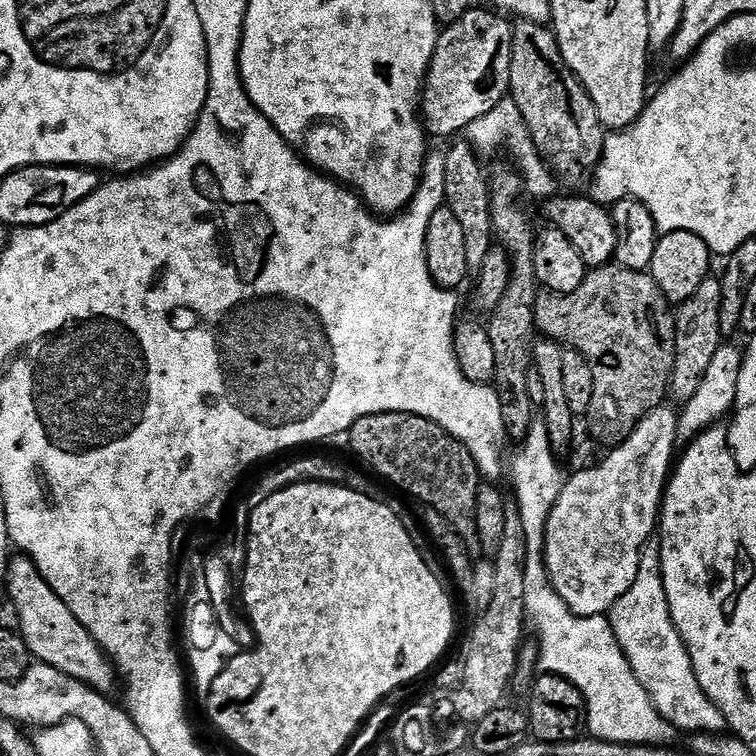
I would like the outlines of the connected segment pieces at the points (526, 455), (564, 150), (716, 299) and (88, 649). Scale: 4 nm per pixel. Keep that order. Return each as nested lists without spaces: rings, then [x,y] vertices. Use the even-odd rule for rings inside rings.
[[[537,422],[528,432],[524,440],[524,449],[512,460],[512,488],[516,491],[514,505],[522,518],[522,527],[526,538],[526,570],[525,570],[525,610],[527,623],[536,631],[535,643],[538,645],[538,668],[541,673],[561,676],[569,680],[584,698],[586,709],[586,732],[593,740],[605,740],[615,744],[651,744],[667,745],[678,736],[678,730],[662,716],[648,696],[647,690],[638,682],[632,672],[630,662],[620,648],[618,638],[612,629],[607,615],[579,616],[566,606],[566,602],[554,590],[552,579],[548,577],[548,567],[544,565],[544,531],[550,518],[550,510],[558,502],[566,483],[566,472],[556,465],[557,453],[553,451],[551,440],[547,434],[547,426]]]
[[[521,19],[513,23],[508,90],[510,98],[518,106],[526,122],[528,133],[532,135],[536,153],[559,179],[561,176],[562,179],[576,184],[587,172],[588,175],[595,173],[600,156],[604,152],[606,129],[598,118],[598,110],[594,110],[594,102],[590,94],[582,86],[580,79],[570,70],[570,66],[566,66],[566,58],[562,58],[562,50],[551,27]]]
[[[709,278],[686,298],[676,309],[676,357],[674,358],[674,370],[668,383],[668,396],[671,403],[676,406],[683,406],[694,398],[698,386],[702,383],[702,374],[710,367],[718,346],[722,343],[719,330],[719,314],[722,307],[721,281],[716,278]]]
[[[16,554],[9,560],[6,596],[16,607],[19,634],[39,663],[54,666],[54,670],[62,670],[62,674],[70,674],[70,678],[78,678],[78,682],[86,682],[86,686],[105,694],[112,694],[116,684],[118,688],[118,673],[109,657],[105,656],[90,630],[70,614],[70,606],[54,594],[29,556]]]

